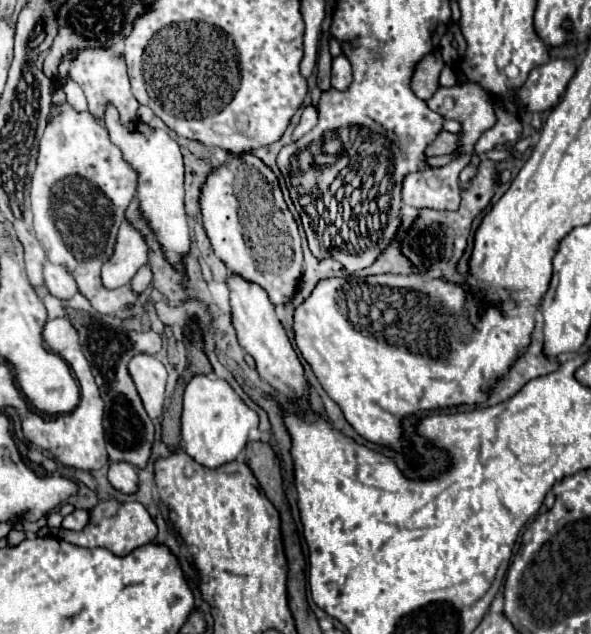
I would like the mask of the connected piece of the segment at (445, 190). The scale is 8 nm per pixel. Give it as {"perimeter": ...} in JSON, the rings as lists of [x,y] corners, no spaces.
{"perimeter":[[[463,154],[461,158],[453,160],[451,164],[447,166],[441,166],[441,168],[427,168],[423,172],[415,172],[415,174],[409,174],[403,182],[403,204],[409,204],[411,207],[401,206],[400,214],[402,219],[402,226],[400,228],[398,237],[395,240],[402,240],[406,233],[411,229],[414,219],[418,217],[418,209],[431,208],[431,210],[457,210],[459,204],[461,204],[461,190],[459,190],[459,172],[469,164],[471,156],[469,154]]]}

